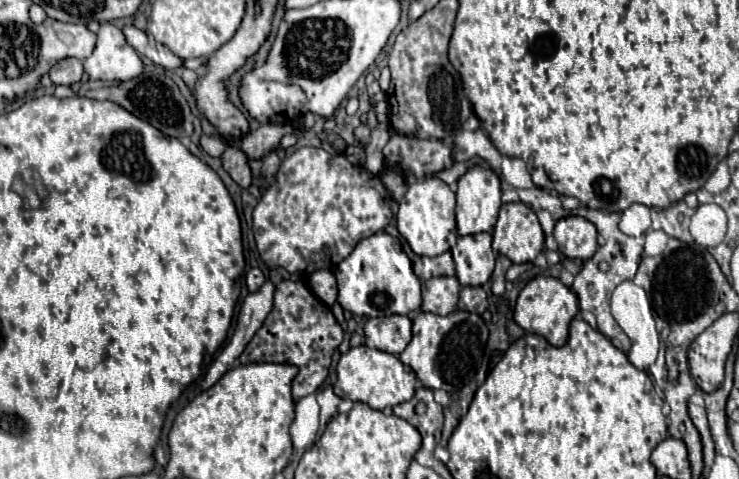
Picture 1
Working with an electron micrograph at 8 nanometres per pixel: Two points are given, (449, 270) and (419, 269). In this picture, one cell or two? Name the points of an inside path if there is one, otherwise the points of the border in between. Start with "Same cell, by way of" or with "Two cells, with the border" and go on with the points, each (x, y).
Same cell, by way of (434, 267), (426, 269)

